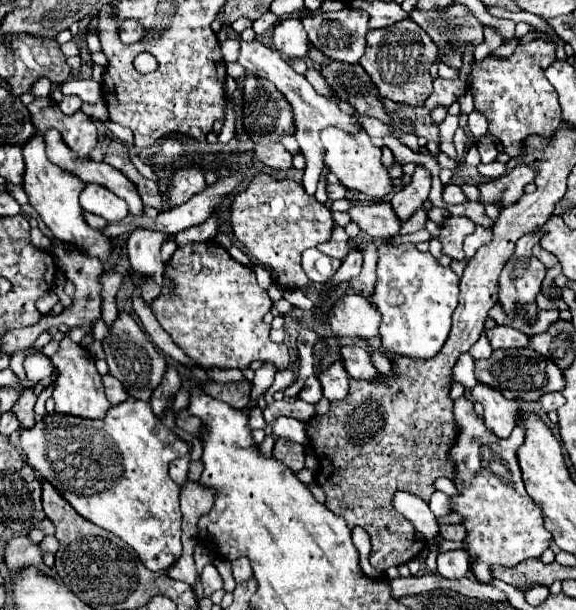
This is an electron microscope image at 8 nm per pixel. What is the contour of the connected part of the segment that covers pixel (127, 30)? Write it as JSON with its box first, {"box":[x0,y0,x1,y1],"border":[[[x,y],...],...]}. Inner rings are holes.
{"box":[119,20,145,44],"border":[[[125,20],[123,26],[121,26],[121,30],[119,30],[119,34],[121,34],[121,42],[133,44],[133,42],[137,42],[137,40],[143,38],[145,30],[143,30],[143,26],[137,20]]]}

